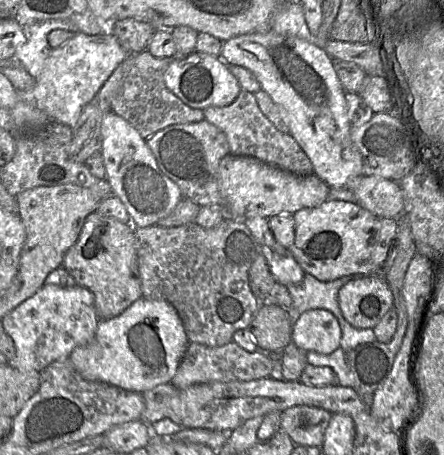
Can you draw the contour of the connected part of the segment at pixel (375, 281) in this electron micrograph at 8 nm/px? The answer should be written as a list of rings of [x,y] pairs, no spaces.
[[[382,276],[354,278],[341,287],[338,303],[345,319],[359,329],[373,329],[393,308],[392,292]]]

